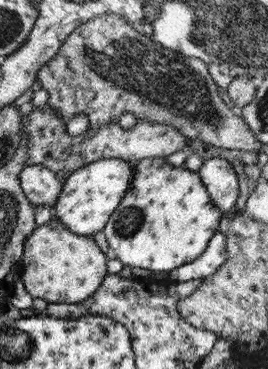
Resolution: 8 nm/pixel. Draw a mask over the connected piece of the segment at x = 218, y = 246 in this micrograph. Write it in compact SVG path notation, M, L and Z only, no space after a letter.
M217 231L211 236L199 257L169 271L169 278L173 282L186 282L214 275L226 257L224 233Z

